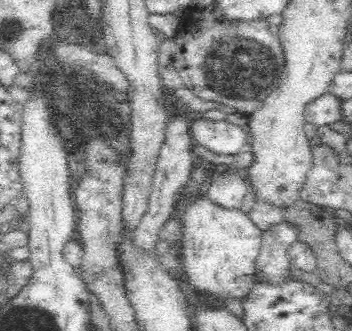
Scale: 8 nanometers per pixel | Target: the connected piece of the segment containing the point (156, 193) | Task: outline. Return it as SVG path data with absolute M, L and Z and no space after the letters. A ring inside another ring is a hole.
M181 115L169 118L166 121L165 141L160 147L154 172L151 177L150 193L146 210L142 218L135 227L136 243L144 249L154 250L158 241L162 227L175 212L175 201L173 196L178 189L188 182L193 167L193 152L190 144L191 137L188 133L188 118Z

